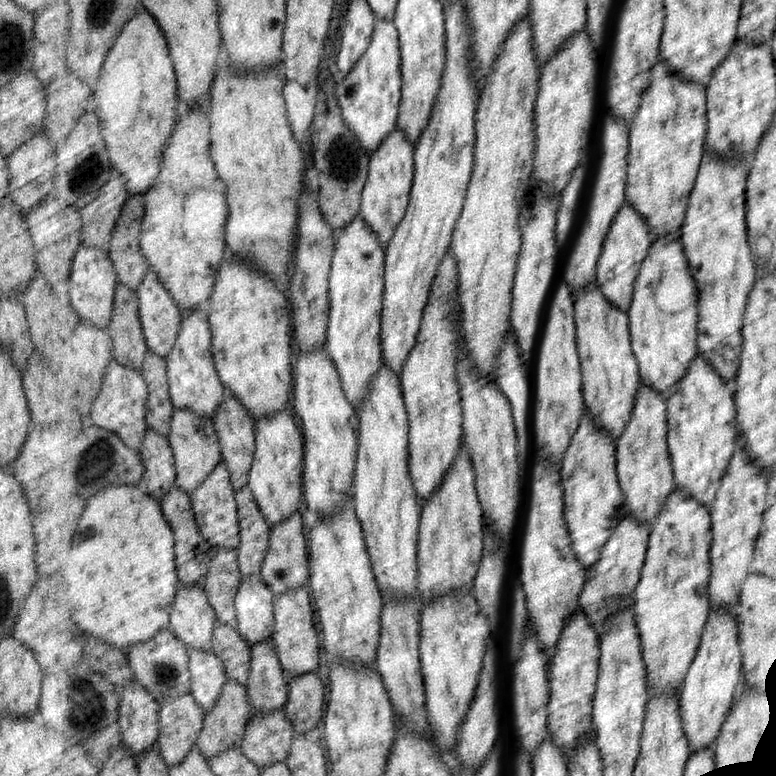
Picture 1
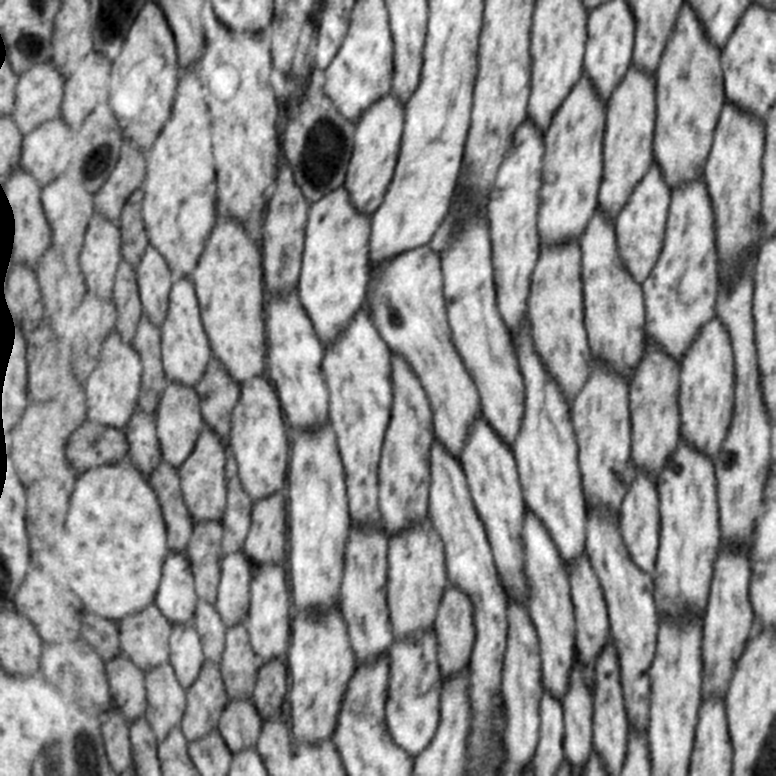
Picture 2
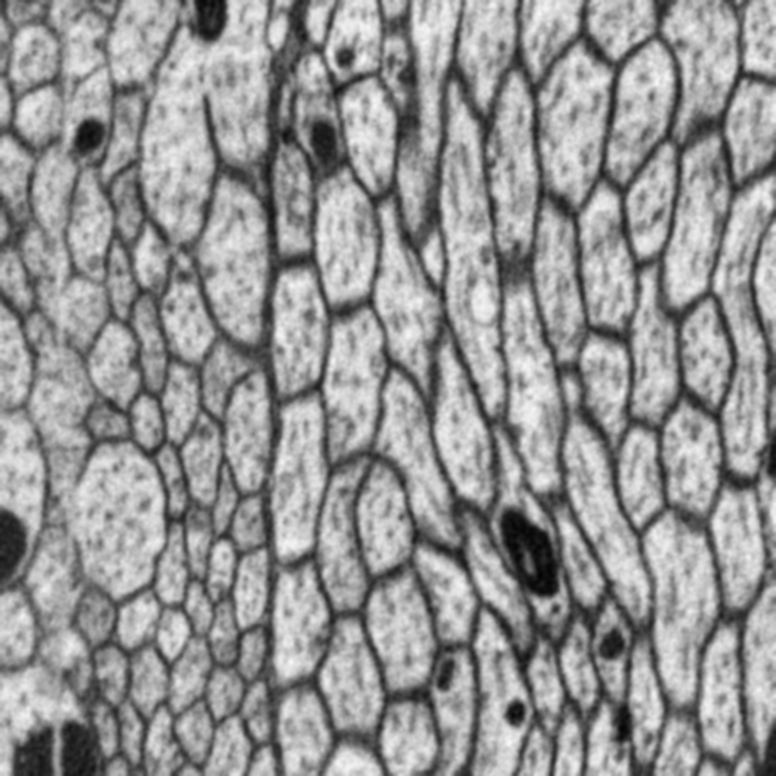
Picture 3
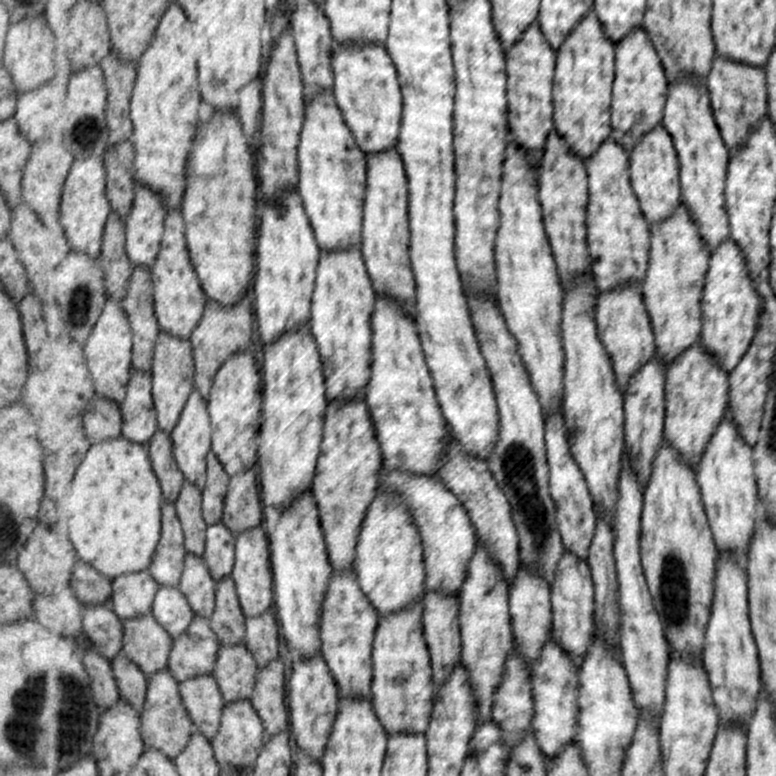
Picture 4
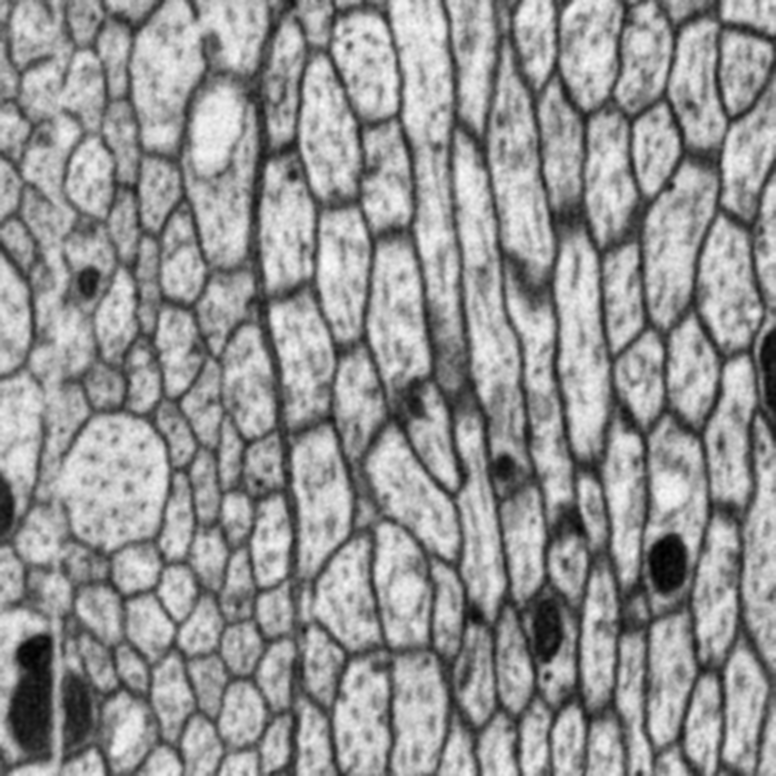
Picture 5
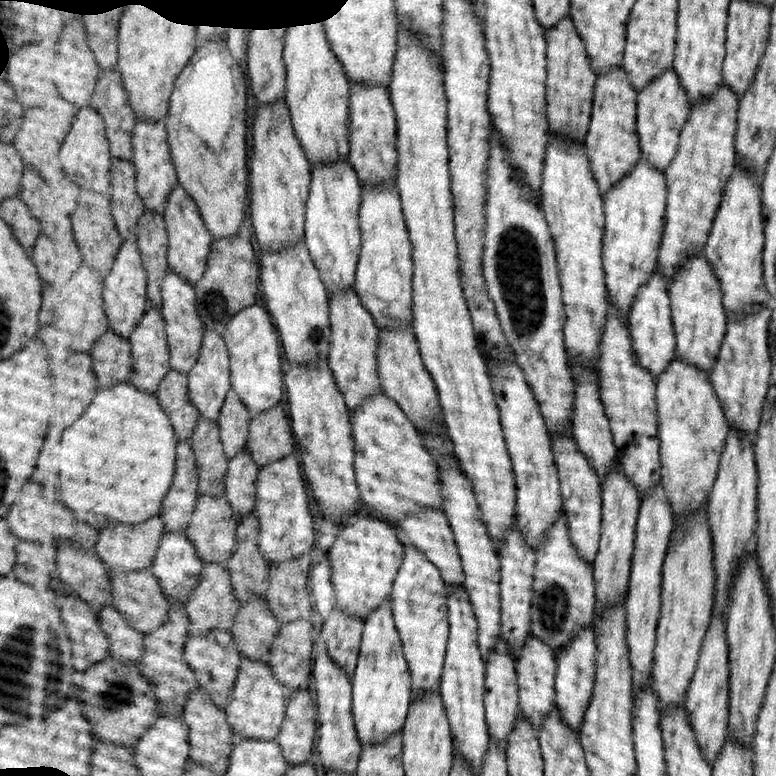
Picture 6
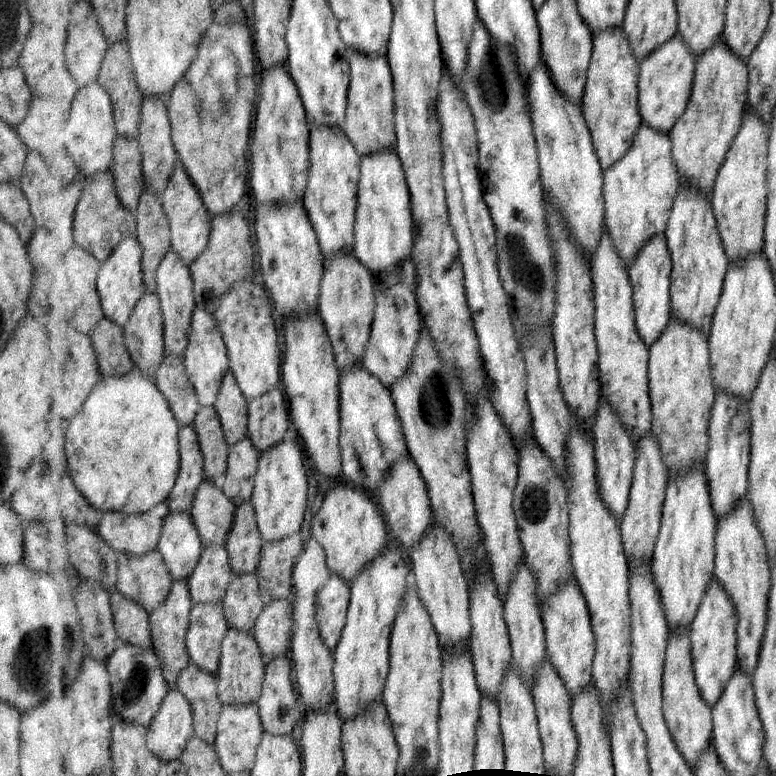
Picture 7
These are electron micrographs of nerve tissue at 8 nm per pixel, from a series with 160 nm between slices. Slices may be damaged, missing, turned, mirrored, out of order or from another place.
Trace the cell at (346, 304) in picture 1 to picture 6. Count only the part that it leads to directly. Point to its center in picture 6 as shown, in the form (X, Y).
(319, 93)

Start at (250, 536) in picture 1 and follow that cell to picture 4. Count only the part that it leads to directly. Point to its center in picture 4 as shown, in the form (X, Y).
(214, 499)

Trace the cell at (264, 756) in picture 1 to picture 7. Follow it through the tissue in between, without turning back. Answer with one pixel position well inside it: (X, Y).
(243, 605)

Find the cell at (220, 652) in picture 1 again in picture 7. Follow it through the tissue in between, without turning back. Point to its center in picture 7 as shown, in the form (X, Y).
(214, 513)

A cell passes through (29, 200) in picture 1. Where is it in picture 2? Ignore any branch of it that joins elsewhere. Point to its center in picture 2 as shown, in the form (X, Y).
(44, 155)

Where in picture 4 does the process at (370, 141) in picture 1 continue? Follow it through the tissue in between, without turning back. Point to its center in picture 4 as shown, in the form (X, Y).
(360, 7)

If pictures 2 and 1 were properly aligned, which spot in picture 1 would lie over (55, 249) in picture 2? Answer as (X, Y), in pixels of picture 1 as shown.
(42, 253)

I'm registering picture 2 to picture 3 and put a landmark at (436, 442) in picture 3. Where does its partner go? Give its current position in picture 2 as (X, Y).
(447, 432)

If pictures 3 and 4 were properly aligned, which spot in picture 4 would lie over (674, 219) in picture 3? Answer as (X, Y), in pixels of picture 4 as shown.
(681, 216)

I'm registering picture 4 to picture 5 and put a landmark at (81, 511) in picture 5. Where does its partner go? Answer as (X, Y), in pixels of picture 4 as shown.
(87, 514)

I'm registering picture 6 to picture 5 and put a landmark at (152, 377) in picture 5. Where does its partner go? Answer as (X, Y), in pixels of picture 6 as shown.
(156, 372)

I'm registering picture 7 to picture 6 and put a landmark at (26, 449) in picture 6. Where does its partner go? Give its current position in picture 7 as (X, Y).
(29, 453)

